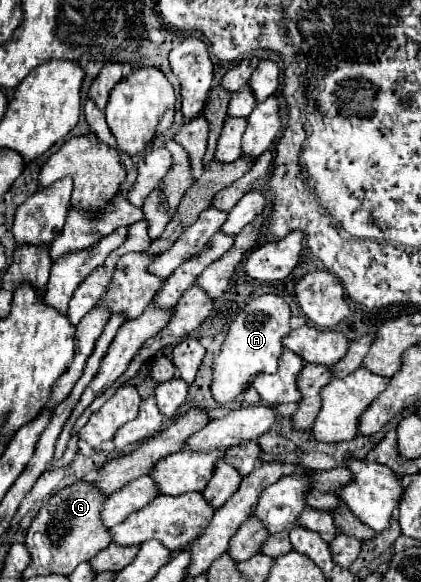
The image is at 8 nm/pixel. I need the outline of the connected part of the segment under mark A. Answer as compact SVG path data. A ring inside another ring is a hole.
M261 295L247 303L247 307L231 323L227 339L221 345L221 353L213 363L211 393L215 401L227 403L243 393L259 373L273 373L279 367L283 355L283 337L289 335L291 309L279 295Z

